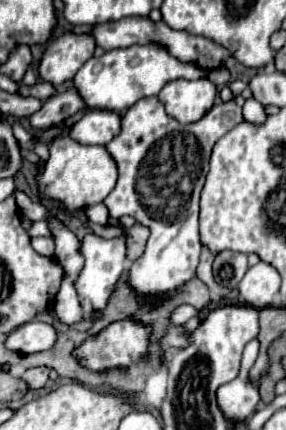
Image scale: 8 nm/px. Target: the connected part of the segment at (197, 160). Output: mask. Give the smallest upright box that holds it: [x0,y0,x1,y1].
[107,96,243,294]

